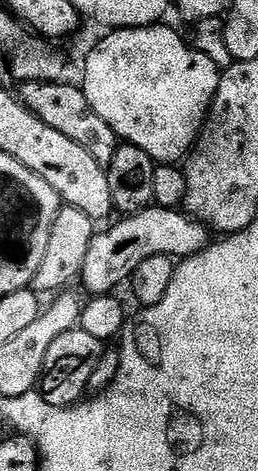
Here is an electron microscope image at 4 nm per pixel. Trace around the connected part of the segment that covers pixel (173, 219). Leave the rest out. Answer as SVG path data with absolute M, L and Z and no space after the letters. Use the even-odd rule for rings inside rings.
M151 206L143 212L136 212L119 220L122 220L119 224L111 223L107 232L99 231L92 238L92 246L88 250L86 265L80 277L80 284L87 288L87 293L96 296L113 293L118 290L114 288L133 277L144 258L194 256L203 252L212 240L211 229L182 210Z

